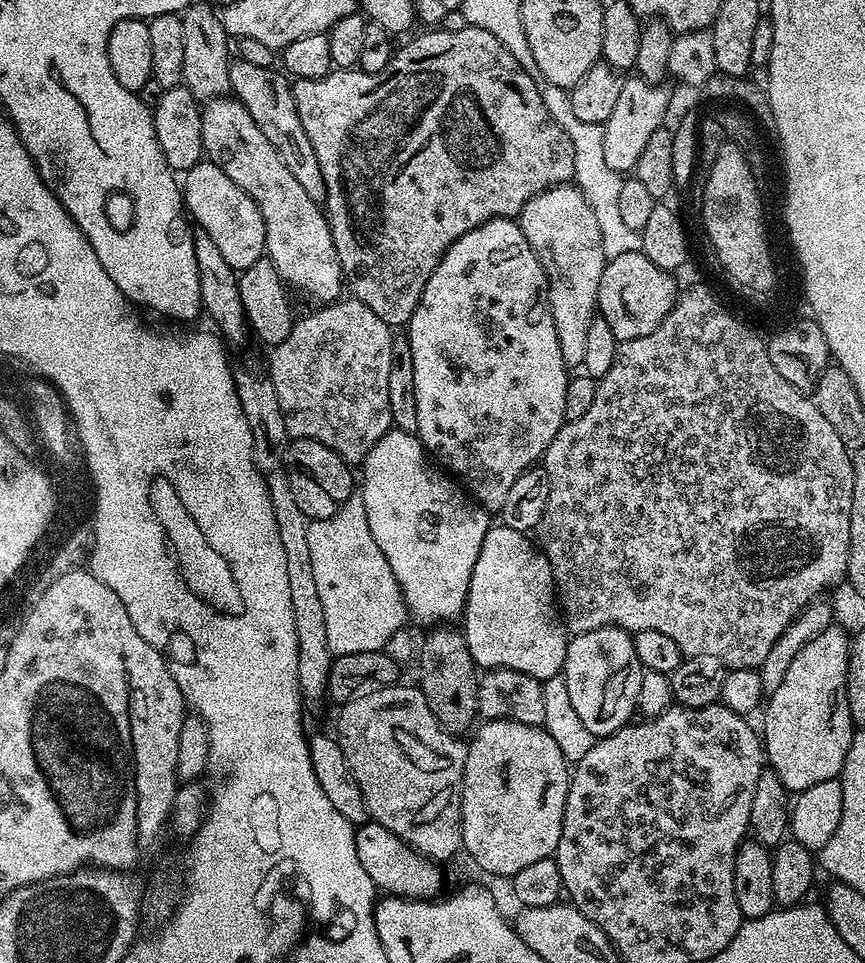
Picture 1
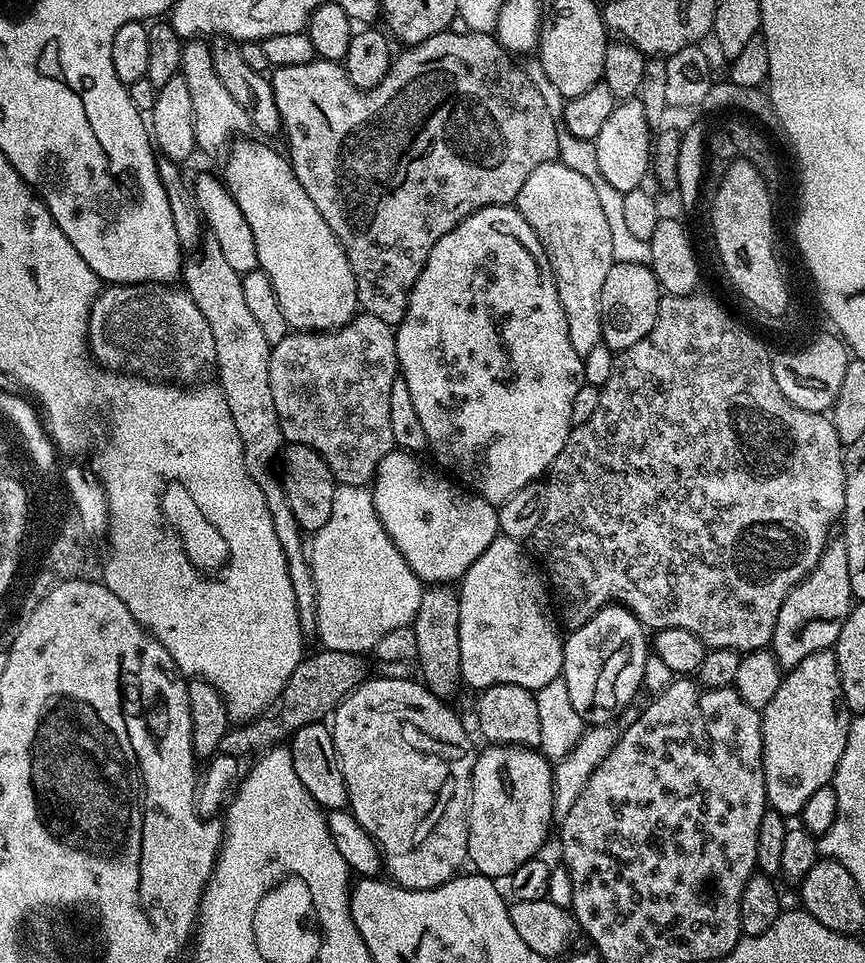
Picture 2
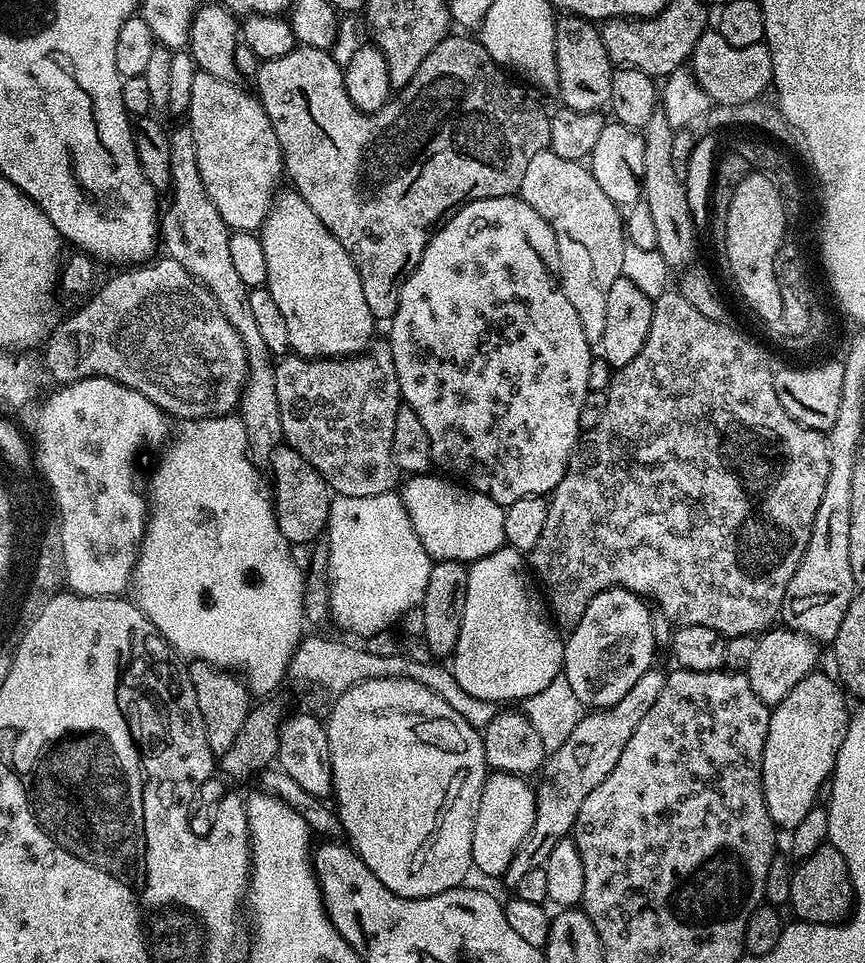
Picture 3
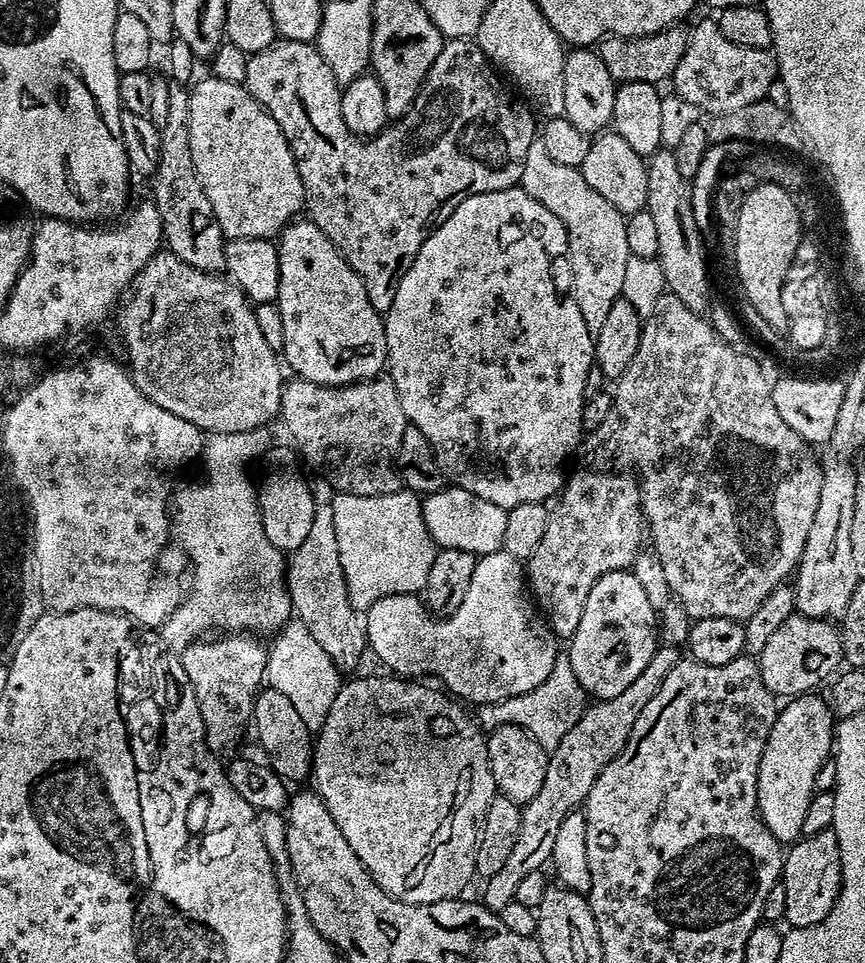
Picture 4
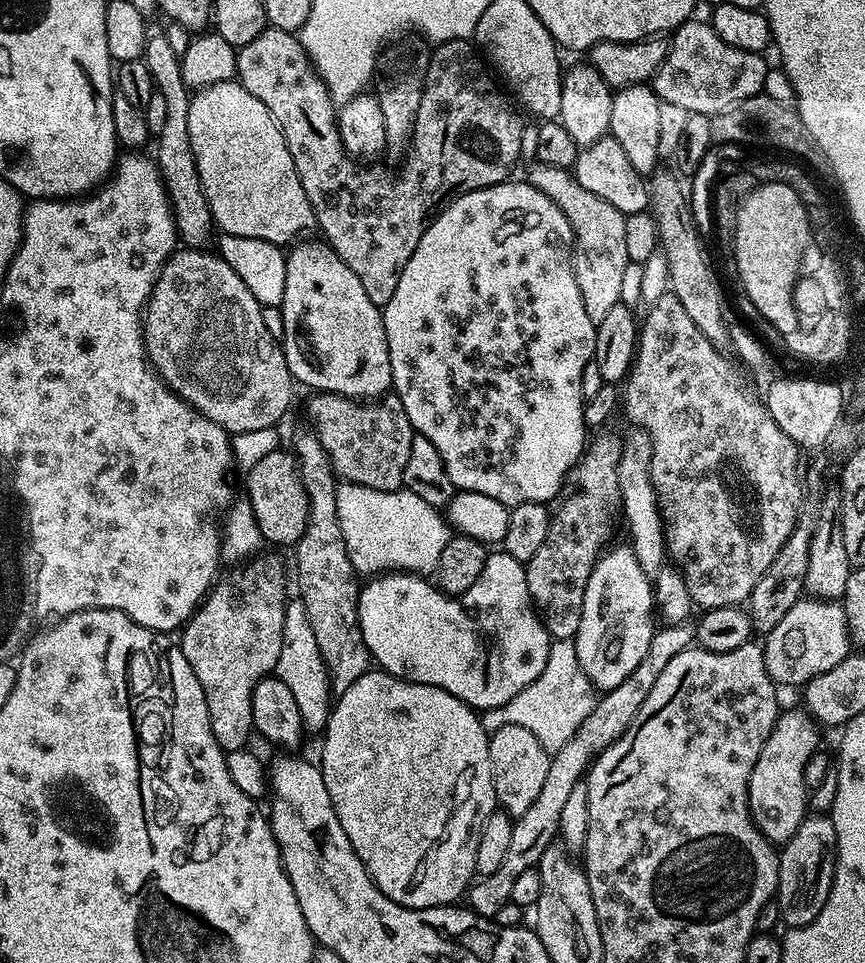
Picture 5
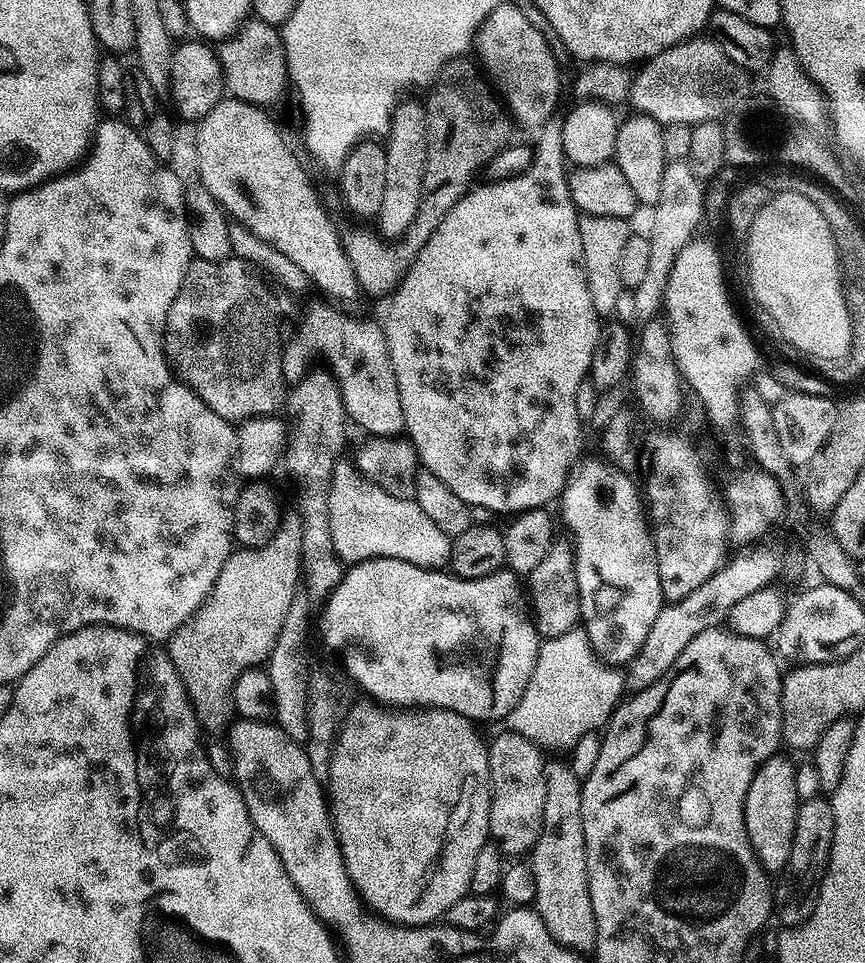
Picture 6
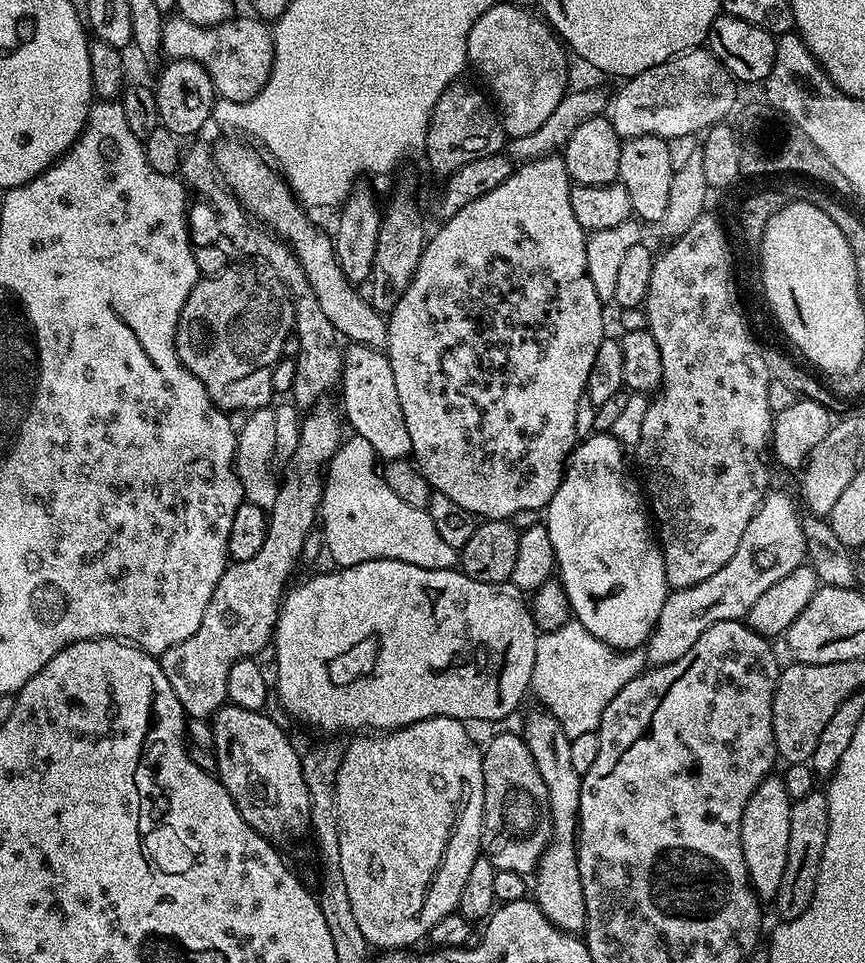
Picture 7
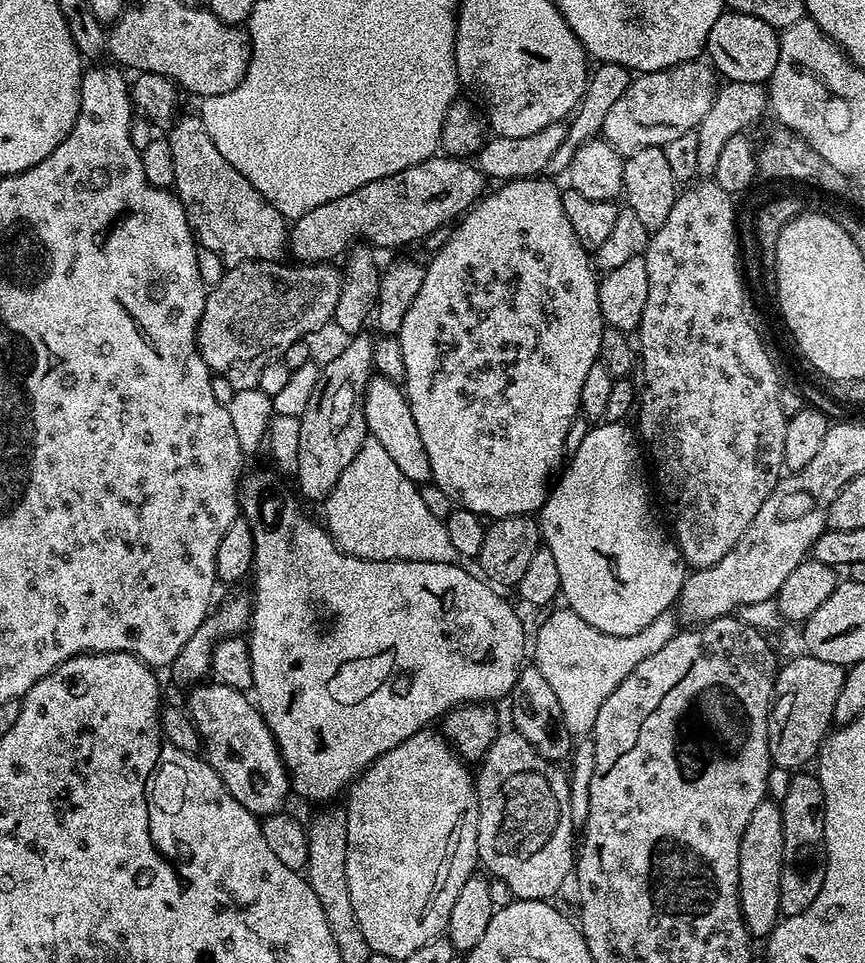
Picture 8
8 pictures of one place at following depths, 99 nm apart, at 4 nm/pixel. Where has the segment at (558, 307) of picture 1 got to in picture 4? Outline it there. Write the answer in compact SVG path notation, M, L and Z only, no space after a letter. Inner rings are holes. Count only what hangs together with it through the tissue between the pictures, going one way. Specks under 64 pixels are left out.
M533 142L526 154L519 187L530 194L530 198L542 202L568 232L566 261L572 267L571 299L575 300L578 310L582 310L582 318L590 331L594 334L602 330L610 306L621 299L626 262L632 255L630 246L626 246L625 213L610 206L610 202L586 182L579 168L561 166L549 158L539 142Z

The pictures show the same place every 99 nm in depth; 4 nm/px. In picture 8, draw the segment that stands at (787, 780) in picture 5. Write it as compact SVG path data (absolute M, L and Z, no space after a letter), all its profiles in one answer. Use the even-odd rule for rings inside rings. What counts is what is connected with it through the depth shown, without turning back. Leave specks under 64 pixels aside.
M765 798L750 814L742 846L738 850L738 886L740 887L740 913L749 937L767 938L776 928L780 915L780 879L784 865L784 835L780 805L772 798Z

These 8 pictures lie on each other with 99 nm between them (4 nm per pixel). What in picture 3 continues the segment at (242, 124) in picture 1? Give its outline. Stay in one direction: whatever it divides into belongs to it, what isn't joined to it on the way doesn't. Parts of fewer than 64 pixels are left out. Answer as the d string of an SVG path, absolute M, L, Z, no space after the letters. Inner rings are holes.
M295 190L287 191L281 191L273 200L272 209L268 212L263 224L260 225L258 235L262 244L262 254L266 254L266 274L268 275L266 287L278 305L278 310L282 310L282 318L286 318L286 327L290 333L290 349L295 355L309 358L339 358L357 355L373 343L372 331L378 327L376 317L370 314L370 306L366 306L366 294L362 294L362 278L358 274L350 254L346 254L342 242L338 242L338 238L334 238L334 234L330 234L330 230L326 230L326 226L322 226L322 218L318 218L318 214L314 214L314 210L310 210L310 206L306 206L306 202Z

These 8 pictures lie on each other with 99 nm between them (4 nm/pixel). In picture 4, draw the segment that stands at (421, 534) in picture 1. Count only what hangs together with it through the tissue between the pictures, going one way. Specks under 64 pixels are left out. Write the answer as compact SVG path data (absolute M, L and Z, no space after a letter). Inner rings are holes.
M442 486L423 497L422 509L426 530L440 548L466 550L477 557L503 549L502 533L506 530L508 509L494 506L494 502L486 502L486 498L478 498L478 494L470 494L470 490Z

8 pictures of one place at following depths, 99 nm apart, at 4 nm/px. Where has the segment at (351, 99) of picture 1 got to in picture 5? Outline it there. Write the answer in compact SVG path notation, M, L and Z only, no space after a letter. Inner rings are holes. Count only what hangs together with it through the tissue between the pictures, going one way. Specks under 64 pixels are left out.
M268 26L254 42L236 53L236 75L240 85L250 90L250 94L254 94L254 98L258 98L258 102L270 110L286 138L290 158L294 158L294 166L302 182L302 190L306 190L306 198L310 198L310 206L316 216L315 227L320 228L321 234L325 236L321 237L336 253L336 257L346 262L350 270L354 270L358 282L362 282L362 290L366 290L366 298L370 298L370 302L377 306L388 304L390 298L394 298L398 278L402 278L402 270L406 270L410 254L418 250L422 234L432 225L432 221L438 219L445 204L462 194L505 183L511 177L508 175L516 160L521 159L525 121L520 121L521 113L508 105L509 97L486 71L485 61L478 55L477 49L468 40L446 40L437 43L435 48L428 61L428 73L424 75L424 93L412 127L412 139L402 160L404 165L397 176L375 172L372 166L358 166L357 161L344 151L332 96L295 35Z

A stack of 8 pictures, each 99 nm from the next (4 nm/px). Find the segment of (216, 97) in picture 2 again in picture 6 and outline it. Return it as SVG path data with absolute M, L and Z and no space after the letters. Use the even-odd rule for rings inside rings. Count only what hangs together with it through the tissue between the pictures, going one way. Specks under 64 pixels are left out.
M225 98L218 102L208 114L195 125L196 128L196 168L200 171L199 183L219 202L225 213L239 227L250 230L262 242L274 246L278 254L286 254L302 274L308 276L309 285L321 288L325 297L333 301L352 300L358 296L358 285L354 270L344 253L341 233L336 233L312 180L300 160L288 149L282 133L267 116L263 107L247 104L245 100Z

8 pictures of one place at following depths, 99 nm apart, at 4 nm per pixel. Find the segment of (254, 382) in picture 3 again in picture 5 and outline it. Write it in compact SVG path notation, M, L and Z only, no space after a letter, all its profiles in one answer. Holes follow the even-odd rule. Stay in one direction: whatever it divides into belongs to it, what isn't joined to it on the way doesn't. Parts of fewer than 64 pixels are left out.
M157 30L148 37L142 61L150 70L155 91L160 92L166 102L166 122L155 137L154 159L157 168L160 169L164 189L168 191L168 200L172 204L172 216L176 219L176 235L181 245L192 250L200 250L205 247L203 244L207 242L208 235L214 232L214 225L190 146L190 90L184 85L180 69L181 59L174 54L170 42L166 42L163 31Z

